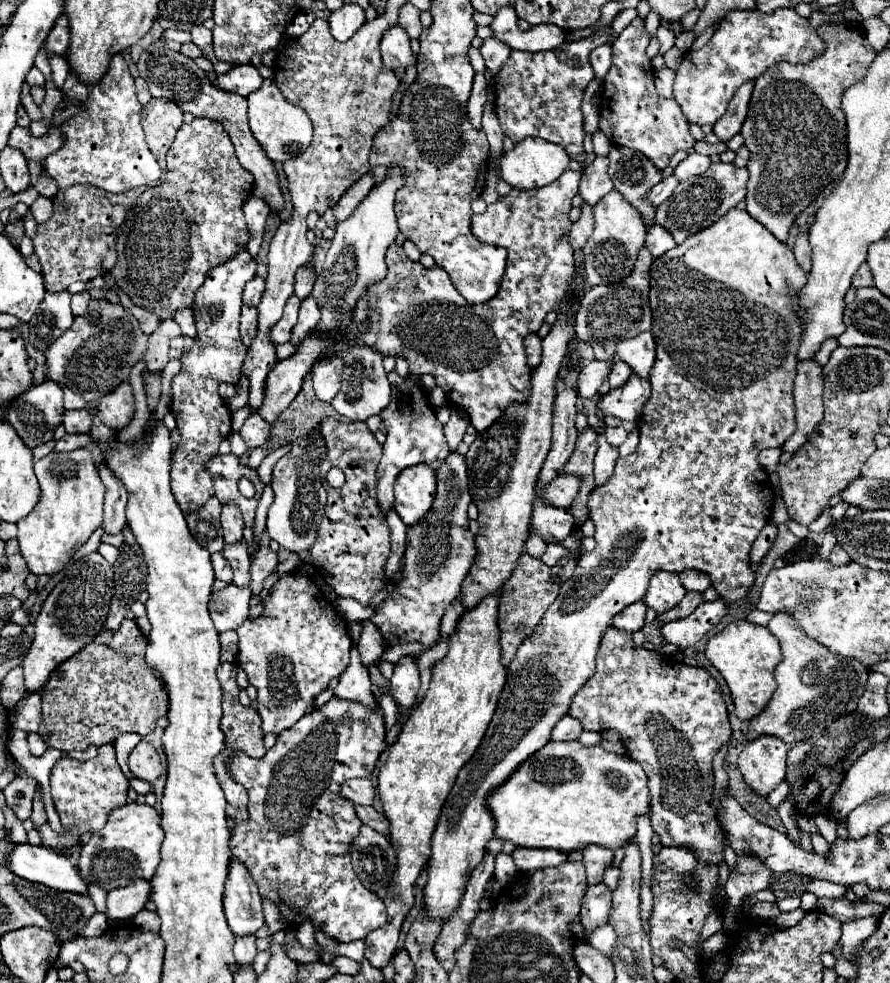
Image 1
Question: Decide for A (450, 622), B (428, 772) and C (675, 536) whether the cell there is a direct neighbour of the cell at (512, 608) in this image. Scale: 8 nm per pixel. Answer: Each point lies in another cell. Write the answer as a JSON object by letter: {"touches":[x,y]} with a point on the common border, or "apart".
{"A":"apart","B":{"touches":[498,634]},"C":{"touches":[535,627]}}

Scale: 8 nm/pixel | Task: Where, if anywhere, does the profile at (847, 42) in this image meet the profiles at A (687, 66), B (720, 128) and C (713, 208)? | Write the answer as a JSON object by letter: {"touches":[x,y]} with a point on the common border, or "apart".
{"A":{"touches":[798,63]},"B":{"touches":[748,106]},"C":{"touches":[747,182]}}

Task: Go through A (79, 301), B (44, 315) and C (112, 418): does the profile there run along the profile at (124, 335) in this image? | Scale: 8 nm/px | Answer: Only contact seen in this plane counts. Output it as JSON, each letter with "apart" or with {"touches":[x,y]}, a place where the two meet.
{"A":{"touches":[86,309]},"B":{"touches":[60,335]},"C":{"touches":[113,390]}}

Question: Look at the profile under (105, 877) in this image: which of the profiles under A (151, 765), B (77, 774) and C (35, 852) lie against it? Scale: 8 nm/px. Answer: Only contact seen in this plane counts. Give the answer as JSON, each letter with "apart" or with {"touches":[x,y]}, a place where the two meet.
{"A":"apart","B":{"touches":[108,817]},"C":{"touches":[80,874]}}

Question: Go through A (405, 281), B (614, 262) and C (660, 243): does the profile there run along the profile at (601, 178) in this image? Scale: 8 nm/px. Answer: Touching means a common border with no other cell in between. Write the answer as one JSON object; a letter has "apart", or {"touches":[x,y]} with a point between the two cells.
{"A":{"touches":[578,183]},"B":{"touches":[603,196]},"C":"apart"}

